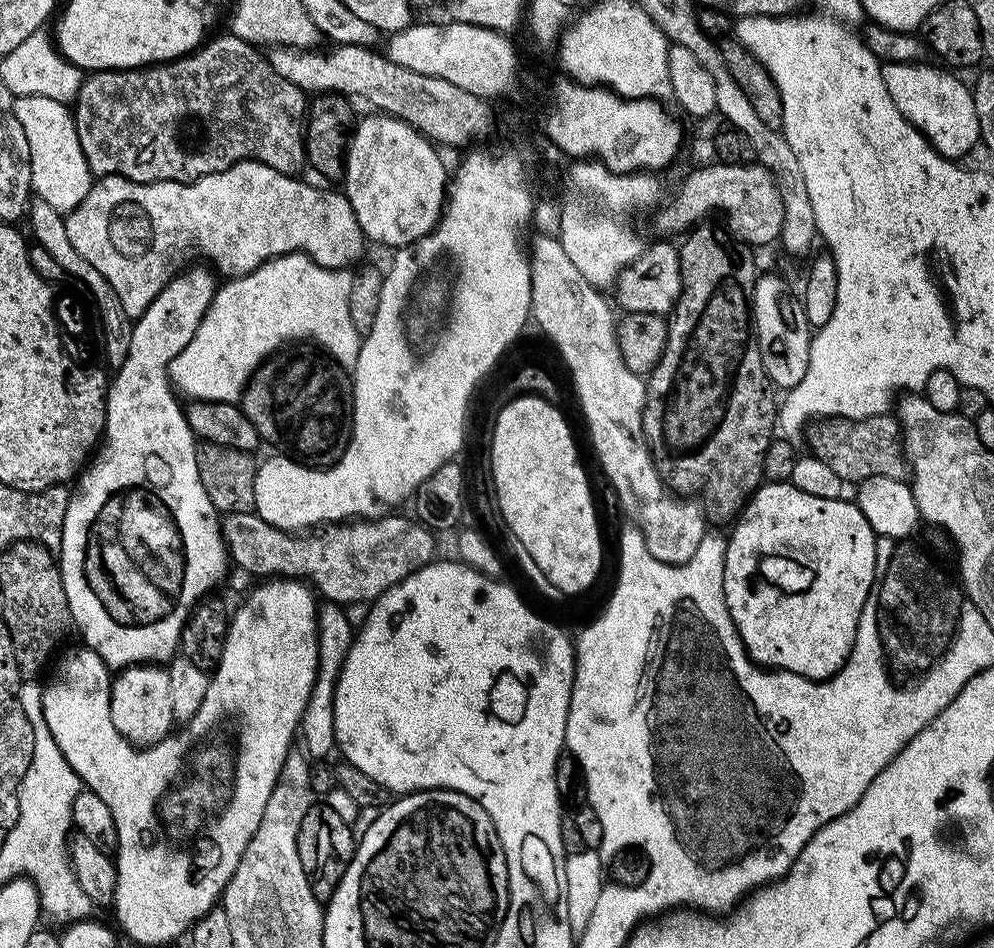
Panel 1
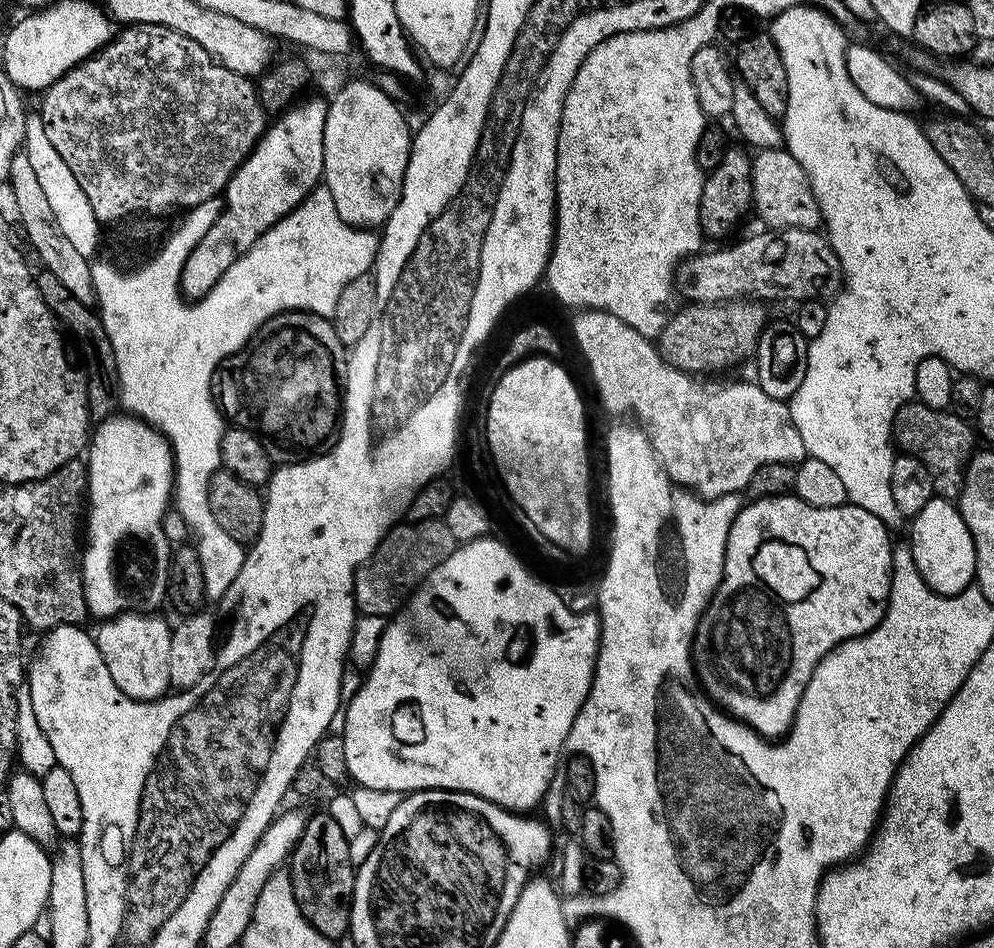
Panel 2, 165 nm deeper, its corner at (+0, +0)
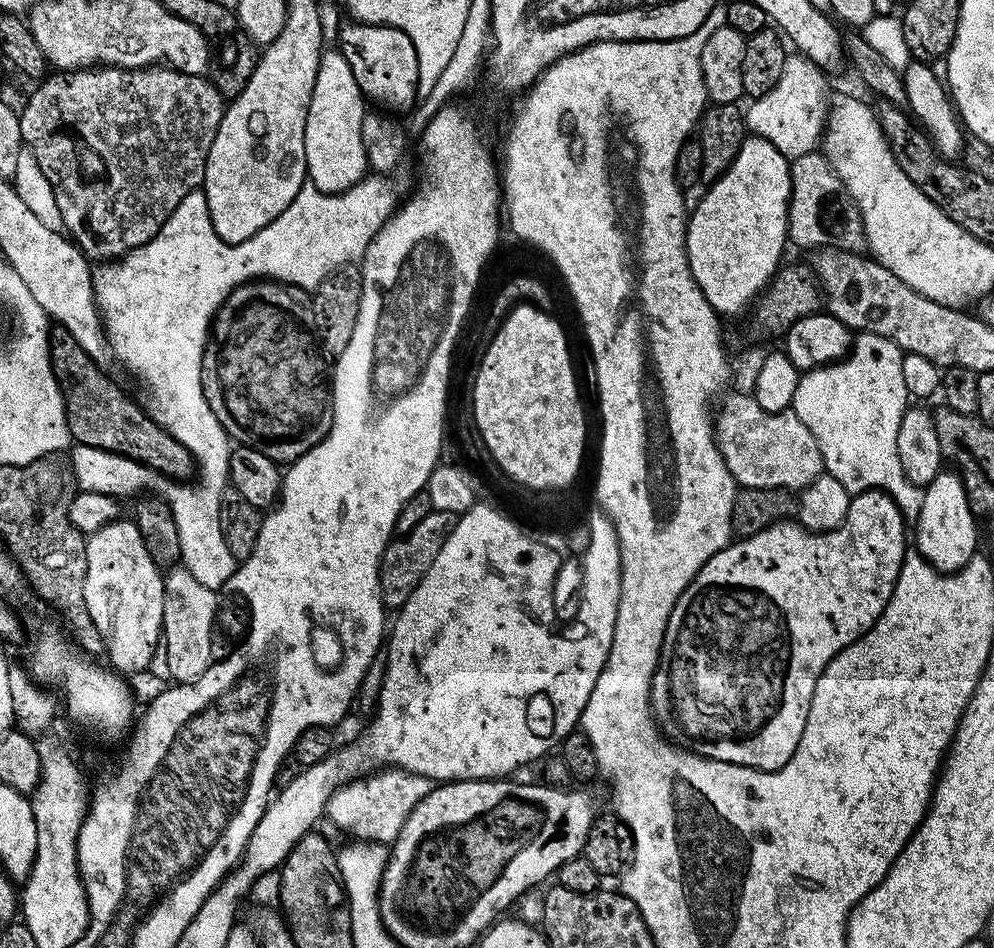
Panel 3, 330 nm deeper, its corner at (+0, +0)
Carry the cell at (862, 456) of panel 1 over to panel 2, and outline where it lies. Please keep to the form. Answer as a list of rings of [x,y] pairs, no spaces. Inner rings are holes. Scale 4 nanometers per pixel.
[[[909,402],[896,411],[892,435],[895,447],[901,453],[916,456],[928,467],[932,490],[937,497],[951,502],[959,501],[964,472],[978,444],[977,433],[967,419],[957,416],[951,410],[940,411],[919,402]]]

